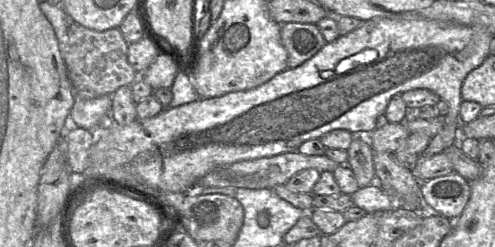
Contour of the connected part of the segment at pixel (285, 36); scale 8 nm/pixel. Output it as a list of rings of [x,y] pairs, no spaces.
[[[288,22],[280,25],[281,41],[288,55],[288,68],[300,66],[326,44],[316,24]]]

